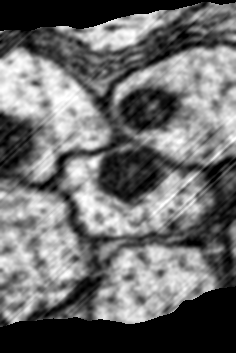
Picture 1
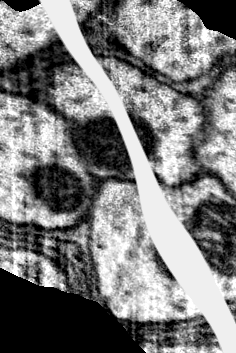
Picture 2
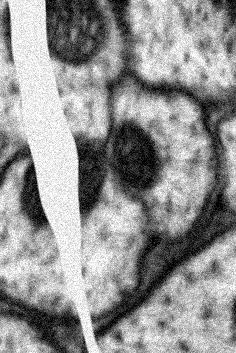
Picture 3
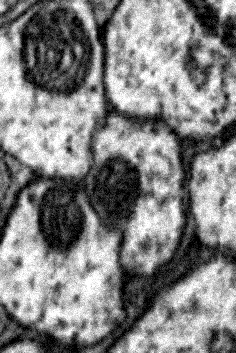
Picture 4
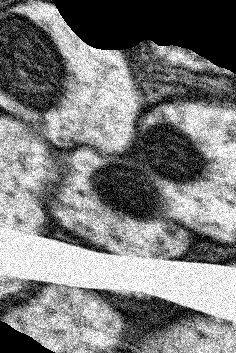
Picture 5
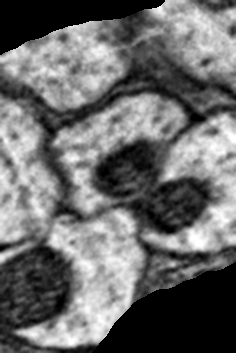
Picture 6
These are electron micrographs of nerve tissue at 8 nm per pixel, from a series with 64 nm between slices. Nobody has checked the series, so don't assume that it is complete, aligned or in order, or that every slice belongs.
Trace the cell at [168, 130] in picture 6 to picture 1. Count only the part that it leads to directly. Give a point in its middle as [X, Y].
[122, 191]

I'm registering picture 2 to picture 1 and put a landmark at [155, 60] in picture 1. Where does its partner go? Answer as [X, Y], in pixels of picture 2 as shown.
[24, 220]

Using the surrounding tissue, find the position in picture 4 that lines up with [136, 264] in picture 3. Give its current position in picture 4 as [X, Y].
[120, 296]

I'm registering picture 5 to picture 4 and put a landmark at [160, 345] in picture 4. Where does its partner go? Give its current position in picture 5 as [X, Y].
[231, 340]

